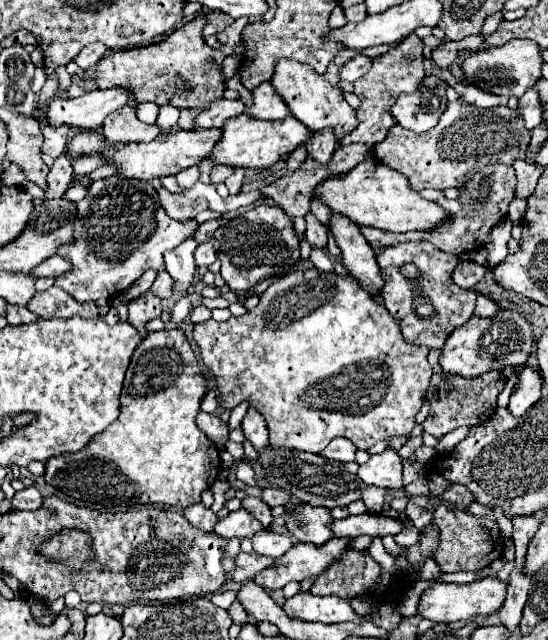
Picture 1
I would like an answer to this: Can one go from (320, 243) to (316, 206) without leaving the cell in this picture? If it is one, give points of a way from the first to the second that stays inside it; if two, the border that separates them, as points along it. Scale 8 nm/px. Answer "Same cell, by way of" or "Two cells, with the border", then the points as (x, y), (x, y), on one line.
Two cells, with the border (310, 212), (313, 215), (315, 215), (315, 217), (317, 217), (317, 219), (320, 221), (320, 224), (324, 225), (324, 228), (329, 228)

